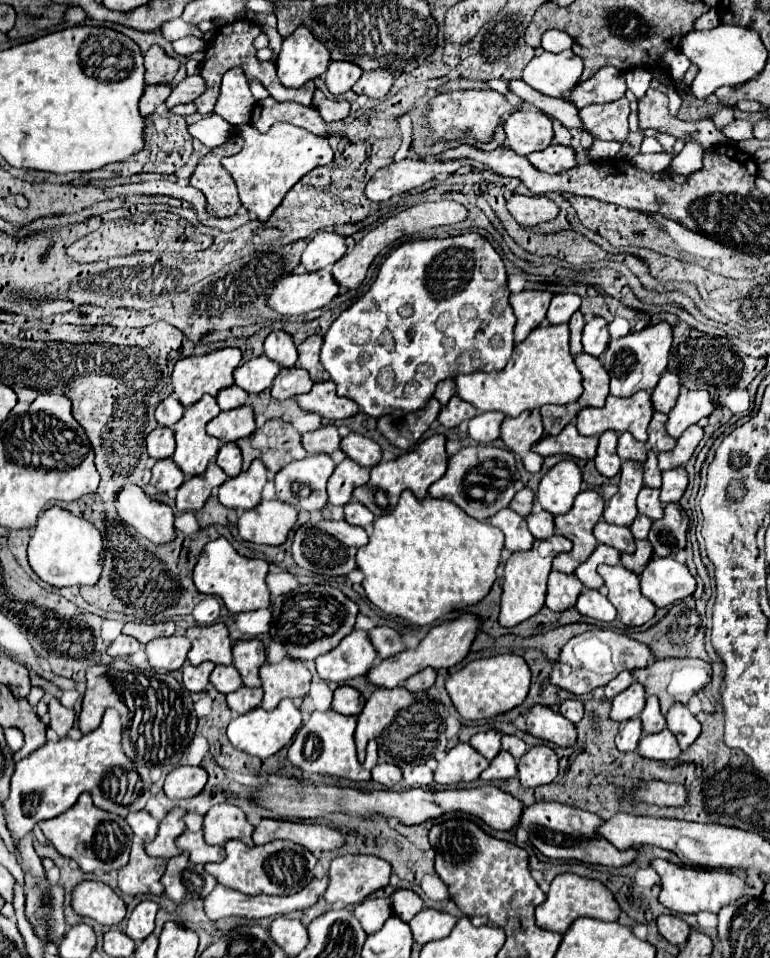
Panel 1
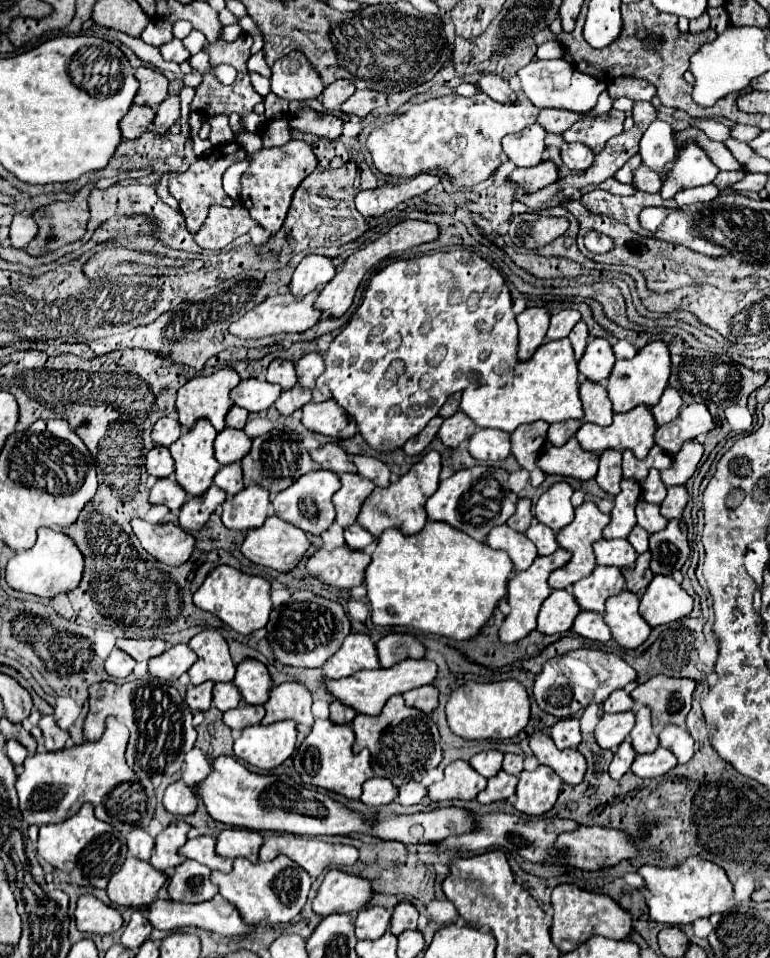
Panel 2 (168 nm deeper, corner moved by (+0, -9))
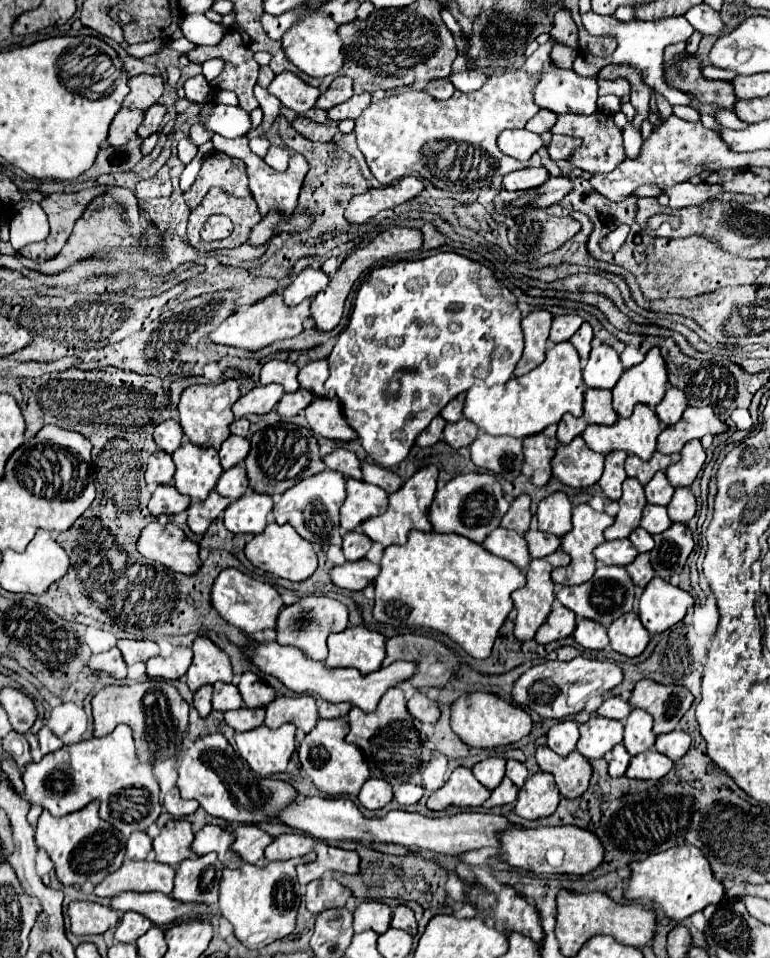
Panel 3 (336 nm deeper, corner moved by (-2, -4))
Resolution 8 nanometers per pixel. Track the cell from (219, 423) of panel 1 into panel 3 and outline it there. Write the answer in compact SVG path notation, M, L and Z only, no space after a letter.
M231 434L231 436L221 444L221 450L219 450L221 466L227 470L227 468L231 468L231 466L235 466L235 464L241 464L241 462L245 460L247 452L249 452L249 440Z

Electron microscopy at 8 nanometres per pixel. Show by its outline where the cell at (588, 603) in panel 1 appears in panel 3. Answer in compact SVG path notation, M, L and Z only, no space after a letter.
M579 620L573 636L587 650L603 650L609 644L607 630L601 624L595 624L595 620Z

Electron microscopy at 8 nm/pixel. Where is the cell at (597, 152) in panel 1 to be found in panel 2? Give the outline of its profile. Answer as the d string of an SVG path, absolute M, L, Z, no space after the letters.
M567 143L561 149L561 161L571 171L585 171L593 163L593 151L581 143Z

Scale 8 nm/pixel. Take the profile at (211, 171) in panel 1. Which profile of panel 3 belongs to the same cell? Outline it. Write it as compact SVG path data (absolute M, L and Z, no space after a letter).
M213 152L203 162L193 186L187 192L183 192L183 198L189 210L197 208L203 200L201 196L205 196L211 188L221 188L231 196L249 196L251 192L247 186L243 160L233 158L225 152Z

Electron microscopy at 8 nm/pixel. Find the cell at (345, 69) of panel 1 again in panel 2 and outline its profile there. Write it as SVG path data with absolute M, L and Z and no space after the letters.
M335 81L333 85L325 87L325 91L323 91L323 95L321 95L323 107L325 107L327 111L339 109L341 103L345 103L353 93L355 93L355 89L353 89L353 83L351 83L351 81Z

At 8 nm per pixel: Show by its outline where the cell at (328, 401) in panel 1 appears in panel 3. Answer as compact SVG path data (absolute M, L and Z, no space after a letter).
M315 398L305 408L305 418L309 428L319 436L345 442L357 438L357 432L347 424L337 398Z

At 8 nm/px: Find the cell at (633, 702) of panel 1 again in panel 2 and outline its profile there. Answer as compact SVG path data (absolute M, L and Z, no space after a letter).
M605 713L601 715L593 735L601 749L615 751L619 743L629 737L629 729L633 729L633 713Z

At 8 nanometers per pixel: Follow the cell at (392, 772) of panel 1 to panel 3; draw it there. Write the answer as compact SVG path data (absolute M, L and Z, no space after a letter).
M369 778L361 792L359 792L359 802L369 808L369 810L377 810L377 808L383 808L387 802L393 800L393 790L387 782L383 780L375 780L375 778Z

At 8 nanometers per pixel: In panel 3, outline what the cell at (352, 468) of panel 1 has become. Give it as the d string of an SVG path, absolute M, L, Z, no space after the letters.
M347 480L347 498L341 506L341 528L345 532L355 530L363 520L383 514L387 508L387 496L383 488L367 484L363 480Z

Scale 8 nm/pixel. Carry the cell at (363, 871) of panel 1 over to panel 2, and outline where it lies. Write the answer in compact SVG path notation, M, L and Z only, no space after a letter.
M331 869L313 899L313 911L321 917L331 913L351 913L361 909L371 895L373 893L365 879Z

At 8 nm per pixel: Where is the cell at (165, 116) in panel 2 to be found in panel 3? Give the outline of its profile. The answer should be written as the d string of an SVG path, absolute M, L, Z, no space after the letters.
M163 104L151 106L151 108L145 112L145 118L143 118L143 122L141 122L137 134L139 134L141 138L147 138L147 136L155 134L155 132L159 130L161 120L163 120L165 114L167 114L167 106L163 106Z

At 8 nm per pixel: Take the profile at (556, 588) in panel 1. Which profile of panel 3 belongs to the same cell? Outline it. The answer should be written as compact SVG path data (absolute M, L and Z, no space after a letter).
M555 606L547 616L543 628L539 628L539 632L535 634L535 640L539 640L539 644L547 644L547 642L565 638L573 634L575 624L577 624L577 616L571 610L563 606Z

